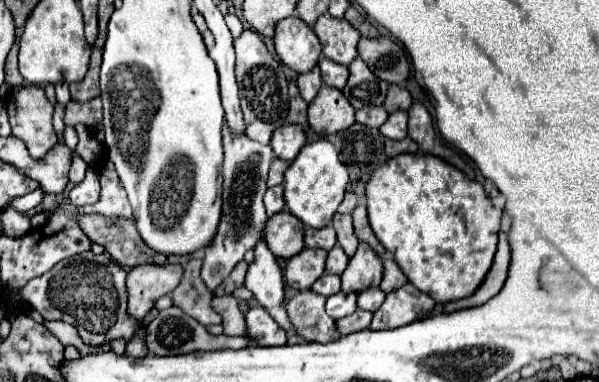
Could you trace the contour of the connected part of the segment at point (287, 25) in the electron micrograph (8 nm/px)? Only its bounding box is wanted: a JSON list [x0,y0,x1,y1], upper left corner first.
[275,17,321,73]

